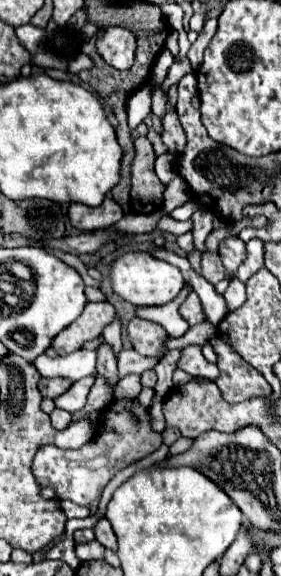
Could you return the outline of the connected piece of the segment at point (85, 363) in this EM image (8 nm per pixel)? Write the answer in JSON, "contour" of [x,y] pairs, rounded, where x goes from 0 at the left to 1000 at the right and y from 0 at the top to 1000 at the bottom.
{"contour":[[[278,606],[249,616],[192,623],[171,616],[142,616],[121,627],[121,637],[142,644],[149,655],[228,655],[249,661],[278,661],[342,648],[342,613]]]}

